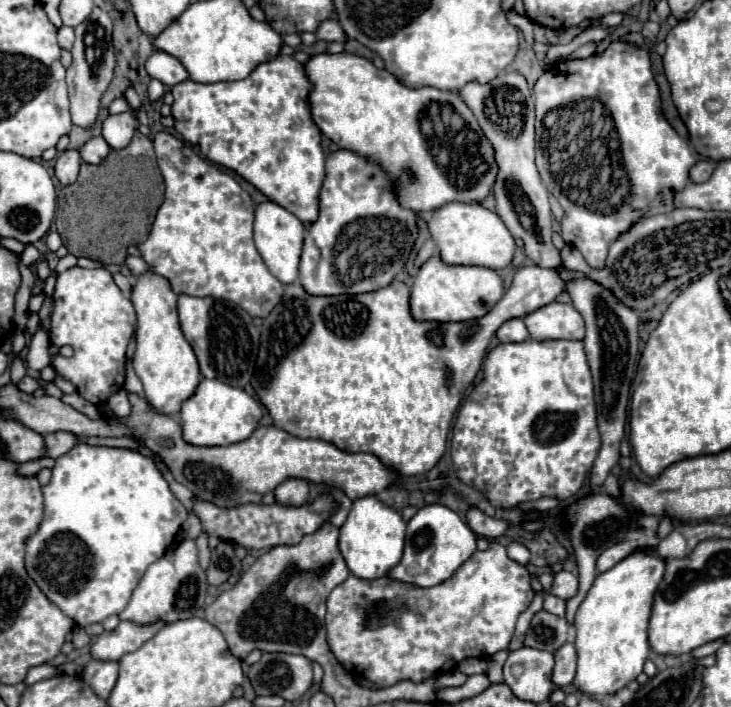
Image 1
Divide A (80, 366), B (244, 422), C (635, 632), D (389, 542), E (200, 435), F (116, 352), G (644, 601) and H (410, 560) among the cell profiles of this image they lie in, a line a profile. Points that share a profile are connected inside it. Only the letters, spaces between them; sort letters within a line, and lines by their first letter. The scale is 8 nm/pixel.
A F
B E
C G
D
H

